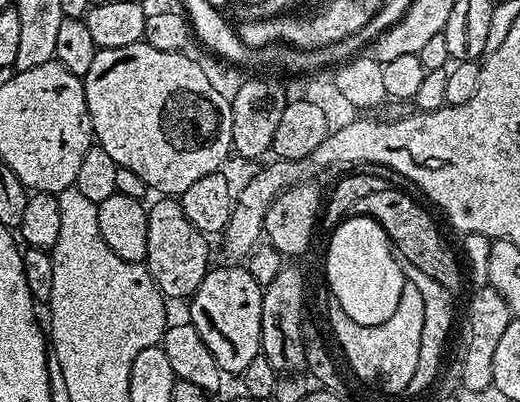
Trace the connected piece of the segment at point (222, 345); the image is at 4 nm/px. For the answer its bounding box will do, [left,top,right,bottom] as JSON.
[187,263,264,374]

